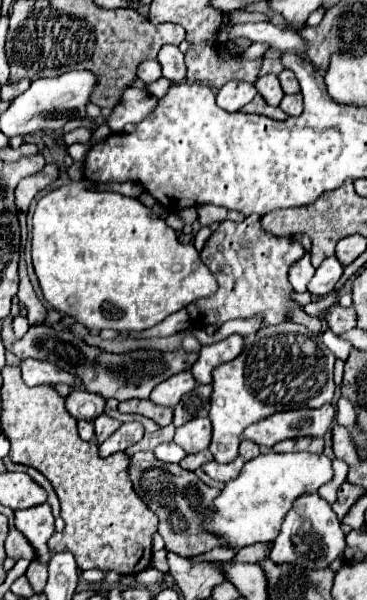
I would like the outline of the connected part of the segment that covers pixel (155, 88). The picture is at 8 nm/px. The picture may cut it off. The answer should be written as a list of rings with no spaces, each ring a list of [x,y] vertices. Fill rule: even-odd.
[[[160,77],[157,81],[147,84],[146,86],[147,91],[151,95],[161,98],[166,95],[166,91],[168,91],[168,87],[170,87],[170,81],[168,81],[168,79],[164,79],[164,77]]]

